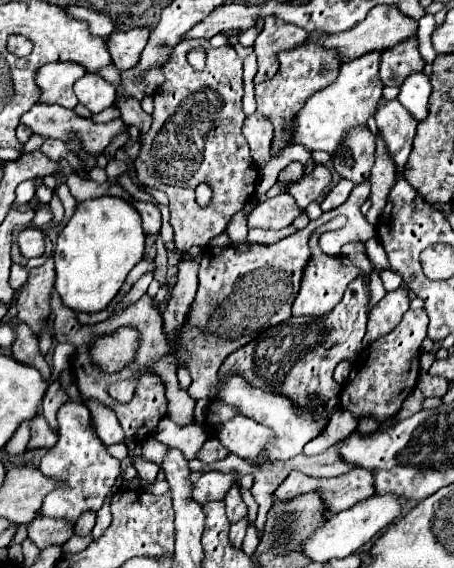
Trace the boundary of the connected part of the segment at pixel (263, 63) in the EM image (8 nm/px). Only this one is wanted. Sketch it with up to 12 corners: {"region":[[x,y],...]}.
{"region":[[267,16],[255,40],[255,84],[277,74],[275,52],[295,48],[307,32]]}

